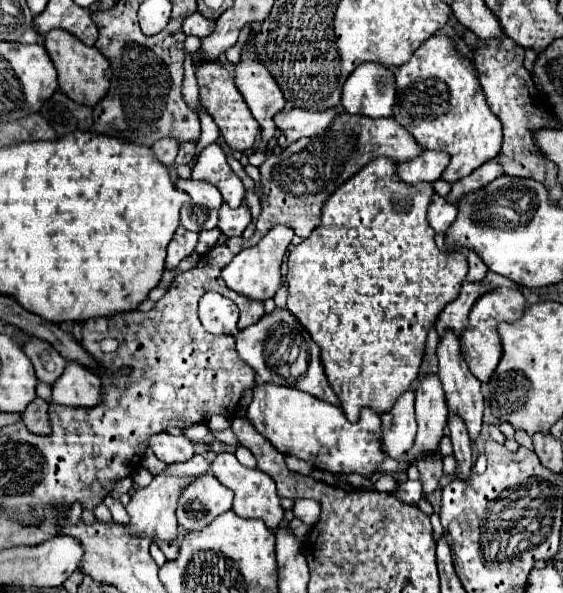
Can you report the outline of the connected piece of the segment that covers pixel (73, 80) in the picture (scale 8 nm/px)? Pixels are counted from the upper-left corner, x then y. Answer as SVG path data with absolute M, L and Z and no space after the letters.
M62 28L50 30L44 36L42 44L54 62L54 68L58 72L60 90L66 92L66 96L70 96L72 100L78 100L80 104L90 104L90 106L94 106L98 100L102 100L102 96L106 94L106 90L110 86L110 64L98 52L98 48L82 44L78 38L74 38L74 34L66 32Z

